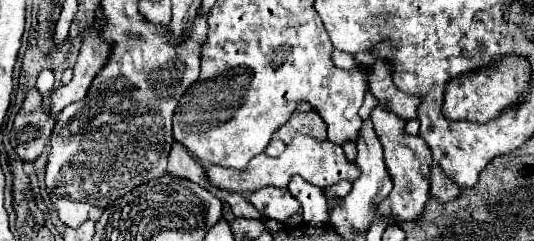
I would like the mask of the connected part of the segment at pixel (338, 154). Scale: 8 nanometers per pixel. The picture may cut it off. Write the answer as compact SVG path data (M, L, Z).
M297 134L281 156L271 158L271 156L265 156L265 154L259 154L247 164L245 170L219 168L219 166L213 166L213 164L205 166L207 182L213 188L219 188L219 190L225 190L225 192L255 192L255 190L265 188L265 186L285 188L289 184L289 178L295 176L295 174L299 174L309 184L315 184L319 188L329 188L339 180L355 182L359 178L359 168L345 158L345 152L343 152L341 146L331 144L329 140L315 140L315 138L303 136L303 134Z

